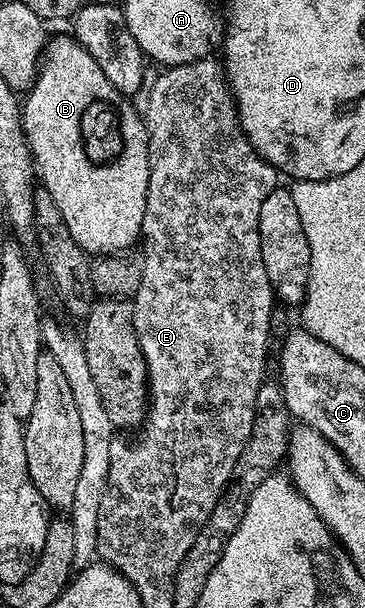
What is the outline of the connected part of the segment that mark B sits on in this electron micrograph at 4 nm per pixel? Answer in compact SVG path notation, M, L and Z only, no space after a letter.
M72 35L57 36L48 41L44 48L43 59L40 62L40 68L37 70L37 77L32 87L29 88L27 95L23 100L21 109L21 125L25 131L25 137L29 143L30 150L33 151L33 163L35 165L36 175L43 183L44 191L51 194L55 206L59 206L59 214L63 214L63 222L67 222L67 230L71 230L71 238L82 248L86 254L92 254L94 257L112 256L114 254L124 253L126 250L138 243L141 235L141 223L143 214L147 206L147 190L149 189L149 135L145 129L145 121L142 113L132 103L130 97L123 95L111 82L107 82L107 74L99 70L99 62L83 50L83 46Z

